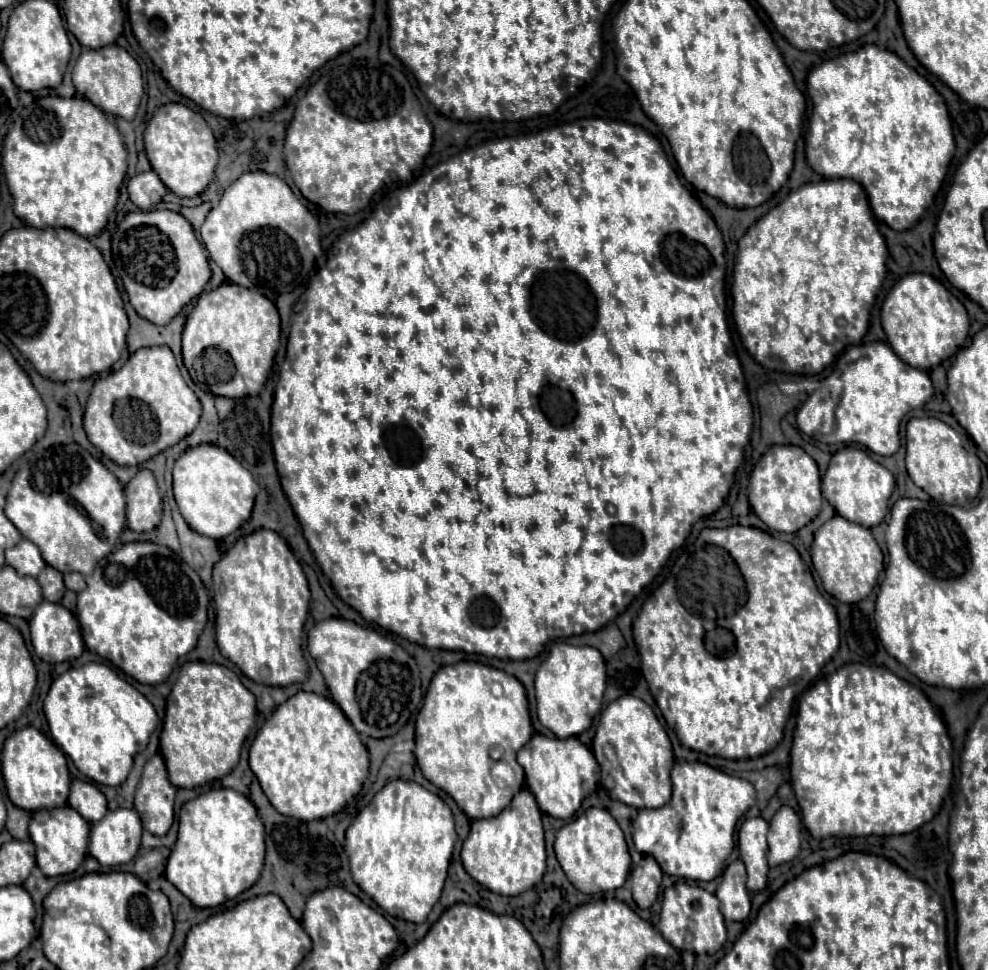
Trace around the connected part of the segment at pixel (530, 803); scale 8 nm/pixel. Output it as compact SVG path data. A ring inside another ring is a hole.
M528 789L518 791L500 815L472 823L470 835L462 845L462 865L466 873L482 887L506 897L526 893L542 881L542 875L546 872L542 813Z

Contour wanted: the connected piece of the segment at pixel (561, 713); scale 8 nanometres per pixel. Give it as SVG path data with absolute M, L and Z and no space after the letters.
M554 643L548 659L536 673L536 713L540 723L550 729L558 739L578 737L590 729L594 715L602 707L606 689L606 665L598 649L574 647L568 643Z

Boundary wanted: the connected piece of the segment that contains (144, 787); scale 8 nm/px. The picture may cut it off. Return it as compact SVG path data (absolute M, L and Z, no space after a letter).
M154 755L146 761L134 793L134 809L146 831L160 837L168 833L174 823L174 797L176 789L168 781L166 763L160 755Z

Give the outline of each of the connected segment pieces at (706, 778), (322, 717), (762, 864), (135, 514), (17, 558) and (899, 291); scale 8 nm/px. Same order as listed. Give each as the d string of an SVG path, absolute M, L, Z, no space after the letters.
M676 763L672 769L672 799L660 809L640 809L634 819L634 845L638 853L652 855L664 873L690 881L716 879L734 849L734 827L754 805L754 787L712 769L704 763Z
M298 691L258 731L250 745L250 769L280 815L314 821L336 815L360 793L368 777L368 751L334 701Z
M762 817L748 819L738 831L740 859L746 865L748 891L762 891L768 881L768 823Z
M142 469L132 477L124 489L126 495L126 525L136 533L152 531L162 517L162 499L156 487L156 479L148 469Z
M22 539L16 547L6 551L6 563L14 567L20 575L30 575L30 577L38 577L42 567L46 567L38 547L34 547L28 539Z
M924 273L904 275L882 303L882 327L894 353L910 367L930 371L952 357L968 337L968 313L964 305L934 277Z

